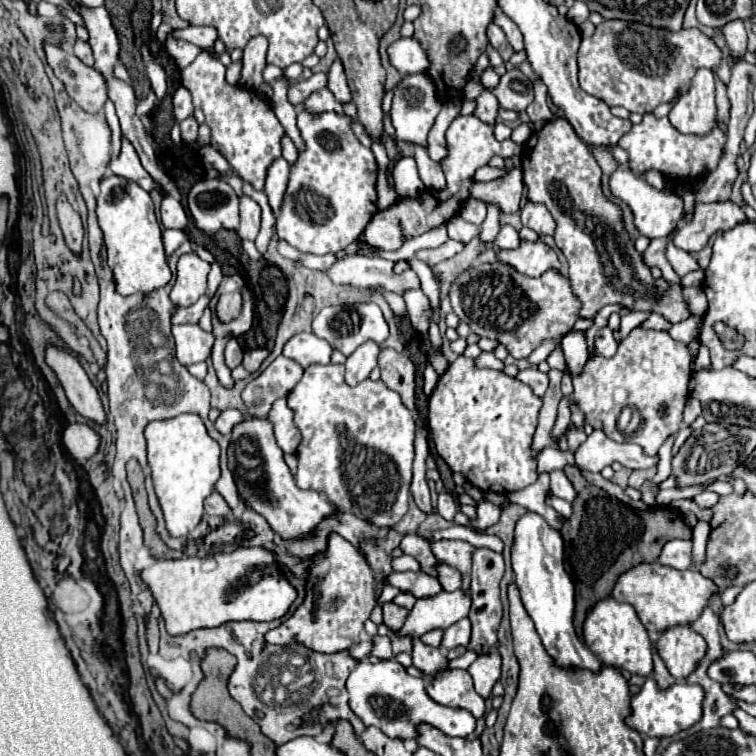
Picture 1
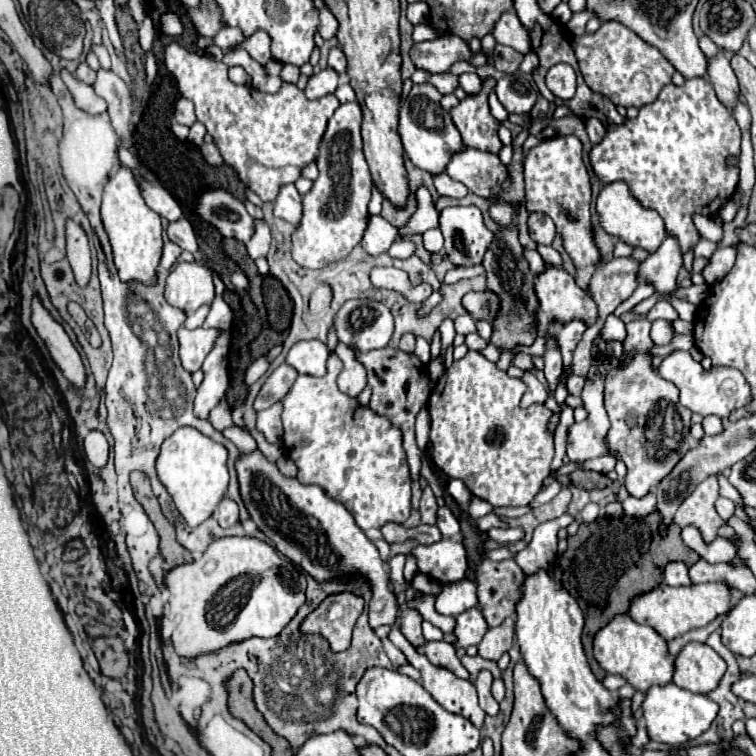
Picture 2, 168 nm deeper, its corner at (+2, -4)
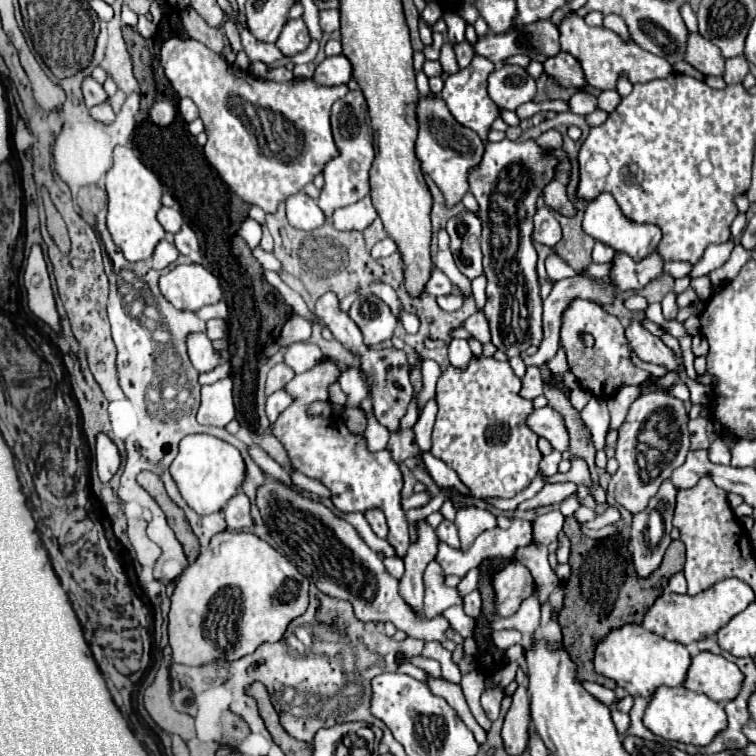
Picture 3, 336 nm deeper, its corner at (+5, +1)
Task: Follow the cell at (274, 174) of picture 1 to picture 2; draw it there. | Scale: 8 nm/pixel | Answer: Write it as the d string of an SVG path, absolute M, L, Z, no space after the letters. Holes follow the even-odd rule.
M286 185L280 189L278 199L274 201L274 215L298 225L300 217L302 217L302 195L298 193L298 189L294 185Z

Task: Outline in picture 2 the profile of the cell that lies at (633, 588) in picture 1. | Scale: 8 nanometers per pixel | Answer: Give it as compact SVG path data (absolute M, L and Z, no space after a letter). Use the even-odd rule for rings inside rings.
M662 583L654 591L636 597L628 615L636 623L652 627L666 641L672 641L688 633L690 629L708 625L718 615L726 615L732 607L734 607L734 601L730 597L730 589L722 583L700 583L700 585L688 585L688 587L670 587Z

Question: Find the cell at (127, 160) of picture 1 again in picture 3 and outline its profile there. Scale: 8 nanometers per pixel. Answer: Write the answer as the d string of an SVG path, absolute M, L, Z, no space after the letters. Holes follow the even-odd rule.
M161 206L161 210L157 212L157 220L161 222L161 226L167 232L177 232L177 228L181 228L181 224L183 224L181 212L175 208L169 208L169 206Z

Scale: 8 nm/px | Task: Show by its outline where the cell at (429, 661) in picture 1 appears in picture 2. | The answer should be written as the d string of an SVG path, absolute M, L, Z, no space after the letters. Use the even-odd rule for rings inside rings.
M404 607L402 615L400 615L400 629L404 633L404 637L412 643L412 645L422 645L426 643L426 639L422 637L422 615L412 609L412 607Z

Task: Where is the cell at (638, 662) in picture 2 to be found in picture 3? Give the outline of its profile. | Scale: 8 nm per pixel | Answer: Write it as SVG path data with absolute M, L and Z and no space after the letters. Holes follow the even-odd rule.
M625 624L611 630L597 642L595 648L595 672L615 680L617 686L625 688L631 696L643 698L651 698L657 686L681 686L689 668L689 660L691 654L683 644L665 640L645 630L641 624Z

